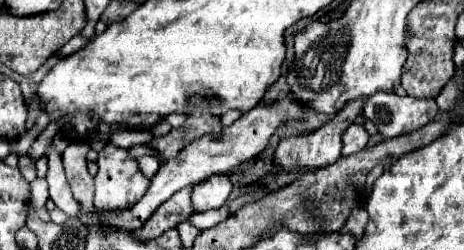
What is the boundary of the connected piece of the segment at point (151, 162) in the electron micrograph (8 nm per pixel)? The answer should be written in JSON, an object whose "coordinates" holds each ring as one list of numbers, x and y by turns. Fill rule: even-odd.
{"coordinates":[[142,156,138,162,140,162,140,170,142,170,148,178,152,178,152,176,156,174,156,170,160,168,160,160,158,160,158,158,152,158,152,156]]}

